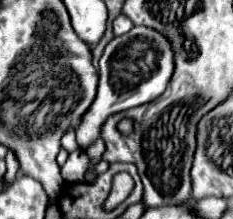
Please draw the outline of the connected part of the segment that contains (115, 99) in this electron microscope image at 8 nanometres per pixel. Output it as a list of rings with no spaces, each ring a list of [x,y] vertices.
[[[134,26],[130,32],[116,36],[106,46],[100,58],[100,80],[96,98],[82,116],[82,120],[78,122],[78,126],[74,128],[78,150],[86,150],[100,138],[100,130],[108,120],[108,116],[136,108],[162,96],[172,78],[172,72],[174,72],[174,50],[172,42],[164,34],[148,26],[146,28]]]

